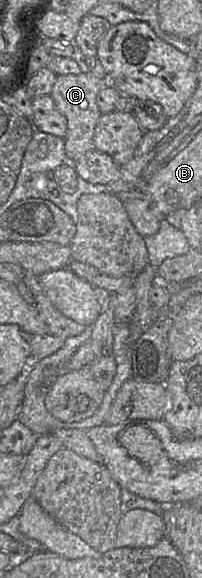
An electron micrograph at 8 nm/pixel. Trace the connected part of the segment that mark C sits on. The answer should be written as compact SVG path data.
M90 72L79 75L58 75L51 91L57 110L67 120L64 146L66 155L76 161L86 152L93 150L94 130L102 113L96 102L99 91L109 83L108 79L101 79Z

